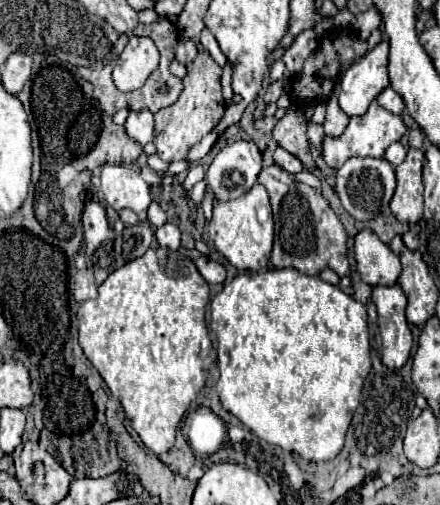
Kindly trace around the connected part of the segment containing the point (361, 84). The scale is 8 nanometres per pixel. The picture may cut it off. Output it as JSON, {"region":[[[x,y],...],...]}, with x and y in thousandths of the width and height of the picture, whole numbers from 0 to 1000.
{"region":[[[870,75],[848,99],[780,143],[770,210],[789,230],[825,230],[839,202],[848,202],[866,178],[884,170],[880,107],[884,83]]]}

